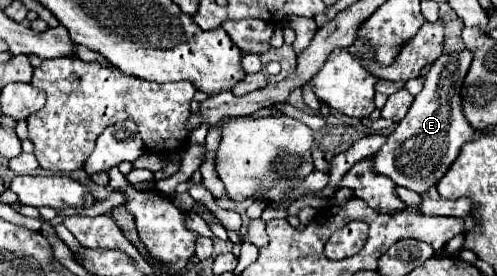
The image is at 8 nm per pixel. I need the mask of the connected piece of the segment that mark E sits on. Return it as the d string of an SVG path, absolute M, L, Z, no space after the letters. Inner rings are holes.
M469 49L437 57L437 61L425 75L421 93L409 107L409 113L399 121L397 129L387 137L387 143L371 157L373 173L385 175L393 179L397 185L407 187L419 195L425 193L429 187L433 187L441 179L441 175L445 175L455 155L459 153L461 145L467 143L469 139L475 139L475 131L461 115L461 99L459 99L459 91L467 75L467 69L471 65L471 59L473 53Z

